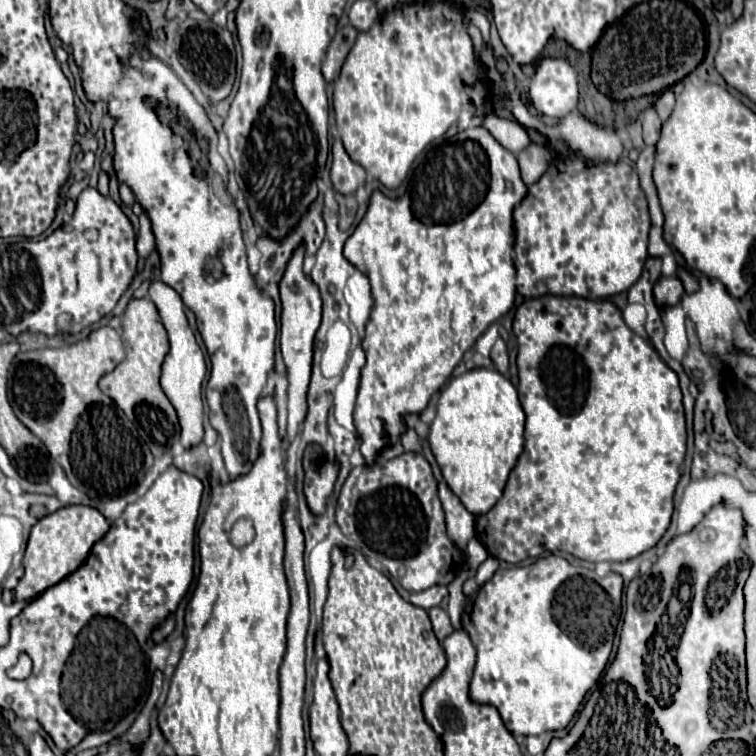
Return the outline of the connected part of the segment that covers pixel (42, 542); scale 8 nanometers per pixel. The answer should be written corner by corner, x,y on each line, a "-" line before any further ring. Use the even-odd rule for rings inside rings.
65,506
41,518
31,528
31,536
29,536
25,558
23,558
25,576
19,580
15,588
15,598
19,602
33,600
41,592
45,592
49,586
57,584
59,580
75,572
87,558
91,546
97,540
101,540
101,536
105,536
109,526
111,526
109,520
97,508
91,508
91,506

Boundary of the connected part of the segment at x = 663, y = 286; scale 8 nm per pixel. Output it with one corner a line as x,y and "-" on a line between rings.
659,278
659,282
653,288
653,296
655,296
655,304
659,306
659,310
679,304
681,296
683,296
683,286
677,278

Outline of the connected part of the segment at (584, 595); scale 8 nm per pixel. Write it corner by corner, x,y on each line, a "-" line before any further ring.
549,554
545,558
535,560
529,566
515,566
509,570
497,570
493,574
491,580
487,580
473,596
471,600
471,614
469,614
469,622
471,622
471,642
477,650
477,664
475,664
475,680
471,680
471,698
479,704
491,704
499,710
505,726
509,732
513,734
543,734
543,732
553,732
553,730
561,730
567,728
567,724
573,720
573,716
577,714
585,694
589,692
589,688
599,680
601,672
605,670
607,662
609,662
609,654
613,648
613,636
615,636
615,626
619,622
621,616
621,594
623,594
623,578
615,572
609,572
607,578
599,578
593,570
583,568
583,566
573,566
569,564
565,558

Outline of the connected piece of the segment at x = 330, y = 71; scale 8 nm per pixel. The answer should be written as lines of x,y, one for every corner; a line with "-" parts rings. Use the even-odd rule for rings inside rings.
345,26
335,34
335,38
333,38
329,50
327,50
327,56
323,60
323,70
321,72
323,72
325,82
335,82
337,80
337,76
341,72
341,66
343,66
347,54
349,54
351,46
355,44
355,38
357,38
357,30
353,26

